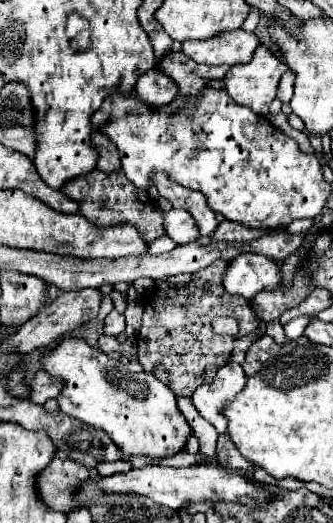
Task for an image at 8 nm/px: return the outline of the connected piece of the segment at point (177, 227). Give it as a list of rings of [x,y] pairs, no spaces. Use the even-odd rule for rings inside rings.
[[[183,209],[167,211],[163,217],[163,227],[165,227],[167,237],[171,237],[171,241],[175,245],[185,245],[185,243],[195,241],[199,237],[199,229],[195,225],[195,219],[191,219],[191,215]]]

